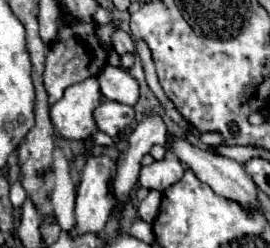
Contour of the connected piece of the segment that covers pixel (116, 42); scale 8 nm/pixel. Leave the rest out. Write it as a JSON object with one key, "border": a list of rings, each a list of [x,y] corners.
{"border":[[[116,29],[112,33],[112,47],[116,49],[118,55],[124,55],[124,53],[132,53],[134,51],[134,39],[122,31],[122,29]]]}

